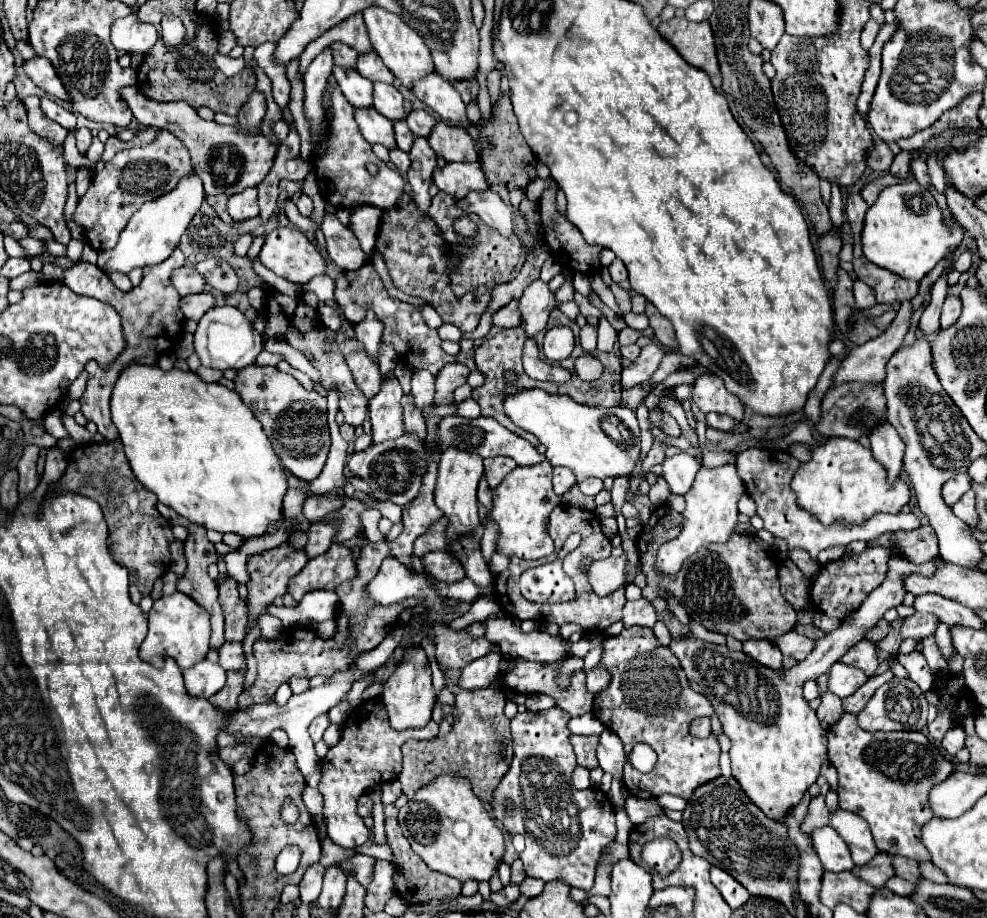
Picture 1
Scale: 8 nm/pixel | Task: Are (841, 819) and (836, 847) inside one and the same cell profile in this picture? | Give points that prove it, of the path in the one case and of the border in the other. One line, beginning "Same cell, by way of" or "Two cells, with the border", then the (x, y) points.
Two cells, with the border (829, 826), (836, 829), (842, 836), (842, 839), (848, 844), (848, 847), (850, 847), (855, 866)

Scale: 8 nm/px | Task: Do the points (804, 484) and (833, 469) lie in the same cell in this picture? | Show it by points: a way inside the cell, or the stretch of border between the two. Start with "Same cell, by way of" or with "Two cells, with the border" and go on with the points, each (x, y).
Same cell, by way of (818, 479)

